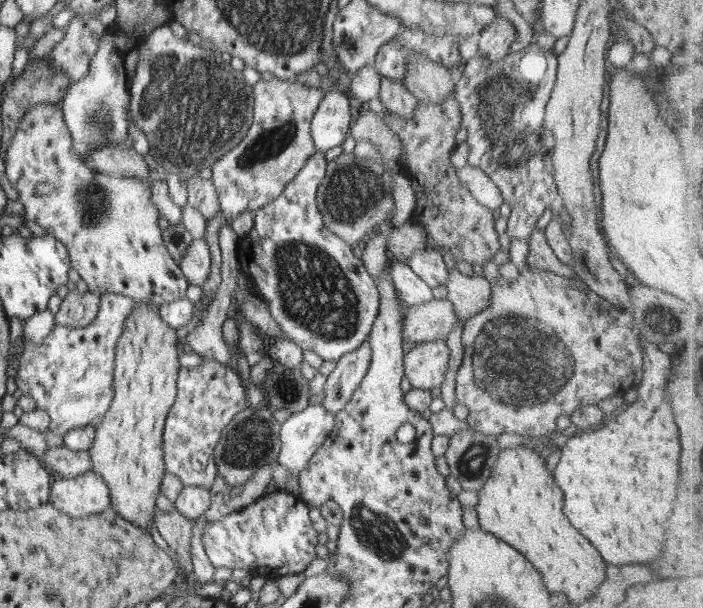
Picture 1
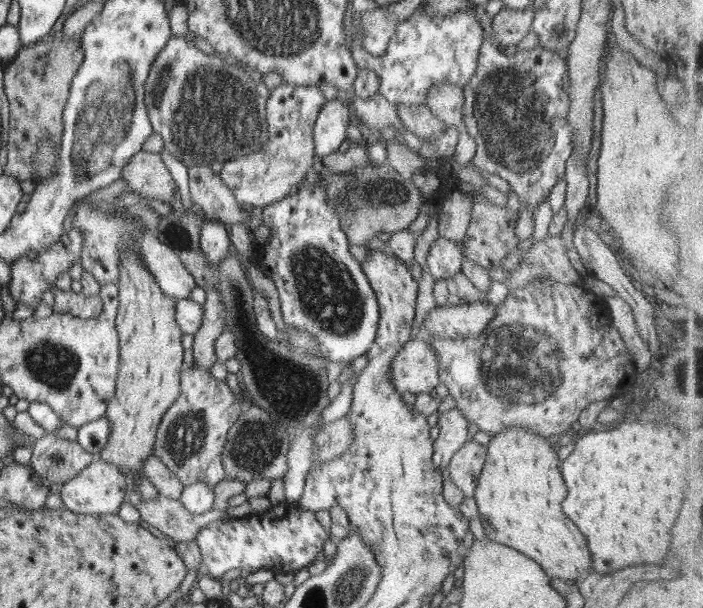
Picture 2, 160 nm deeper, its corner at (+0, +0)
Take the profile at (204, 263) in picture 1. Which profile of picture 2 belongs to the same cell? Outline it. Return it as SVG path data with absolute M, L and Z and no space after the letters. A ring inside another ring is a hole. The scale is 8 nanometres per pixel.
M207 221L201 226L200 246L212 267L233 248L230 229L220 221Z

